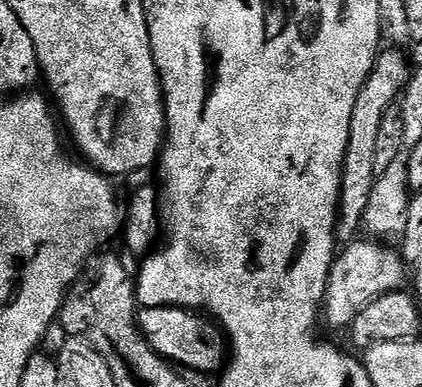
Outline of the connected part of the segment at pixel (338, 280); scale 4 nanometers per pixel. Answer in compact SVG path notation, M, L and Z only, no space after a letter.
M353 240L337 253L332 271L328 277L328 287L322 307L322 318L332 326L351 327L352 321L375 298L401 289L406 282L406 263L399 249L391 250L391 245L380 240L360 242Z

